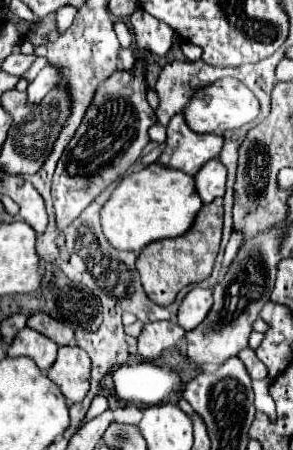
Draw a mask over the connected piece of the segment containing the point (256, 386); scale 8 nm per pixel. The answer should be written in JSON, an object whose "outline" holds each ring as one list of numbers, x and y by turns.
{"outline":[[267,377,263,380,253,380,254,405,257,411,262,411,270,417,270,421,276,421,276,405,270,397,269,386,273,379]]}

